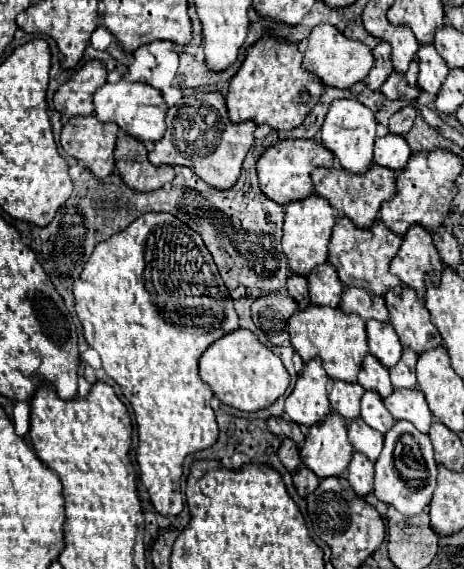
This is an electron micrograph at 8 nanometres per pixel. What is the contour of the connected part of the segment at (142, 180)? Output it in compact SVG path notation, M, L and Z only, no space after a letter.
M124 131L118 133L114 159L116 159L116 171L122 175L124 183L130 185L130 189L154 191L174 179L172 165L154 167L148 161L148 151L144 143L140 143L136 137Z

